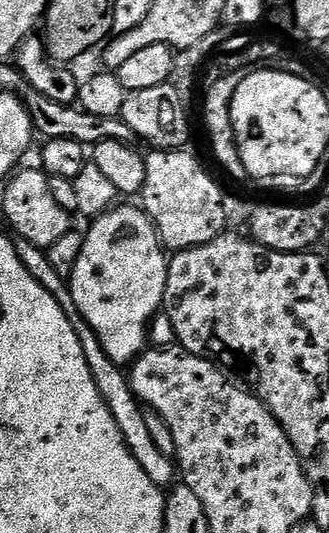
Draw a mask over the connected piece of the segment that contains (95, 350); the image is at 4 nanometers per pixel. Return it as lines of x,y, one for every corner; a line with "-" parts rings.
21,241
16,247
16,253
19,256
19,260
27,266
27,272
47,290
54,300
58,302
58,306
62,307
62,312
66,314
70,326
73,327
79,342
82,343
83,353
86,354
86,362
90,366
91,374
94,376
95,385
98,386
103,400
110,406
111,413
114,414
115,421
118,422
119,429
122,430
123,440
126,442
127,448
134,454
134,458
138,459
138,464
142,466
142,470
146,471
146,474
155,485
161,488
171,487
176,480
175,463
171,457
162,454
158,446
155,445
154,438
151,437
150,430
146,427
143,407
133,394
132,385
129,383
125,371
121,368
121,365
116,364
109,358
100,344
99,336
82,318
82,314
77,308
77,303
74,302
67,279
55,273
54,266
50,264
47,253
43,249
34,246
33,243

